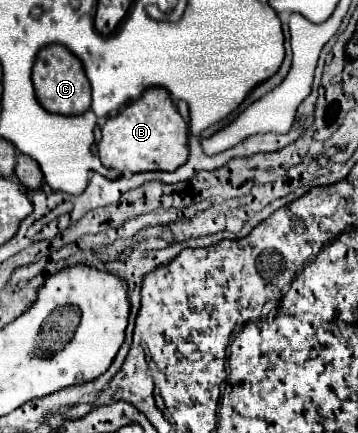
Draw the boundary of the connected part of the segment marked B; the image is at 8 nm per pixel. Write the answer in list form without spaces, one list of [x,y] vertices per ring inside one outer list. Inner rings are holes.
[[[160,87],[148,89],[140,99],[126,105],[116,117],[102,127],[102,143],[98,155],[104,167],[118,171],[174,171],[188,161],[188,125],[176,111],[168,93]]]

